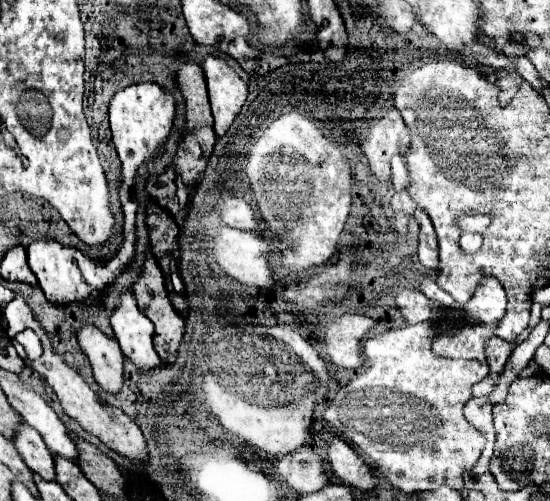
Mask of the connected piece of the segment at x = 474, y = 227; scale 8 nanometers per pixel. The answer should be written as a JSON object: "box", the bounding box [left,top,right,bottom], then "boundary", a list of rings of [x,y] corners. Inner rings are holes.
{"box":[458,214,490,232],"boundary":[[[466,214],[466,216],[460,216],[458,224],[460,224],[462,230],[468,230],[468,232],[484,232],[490,224],[490,216],[470,216],[470,214]]]}

